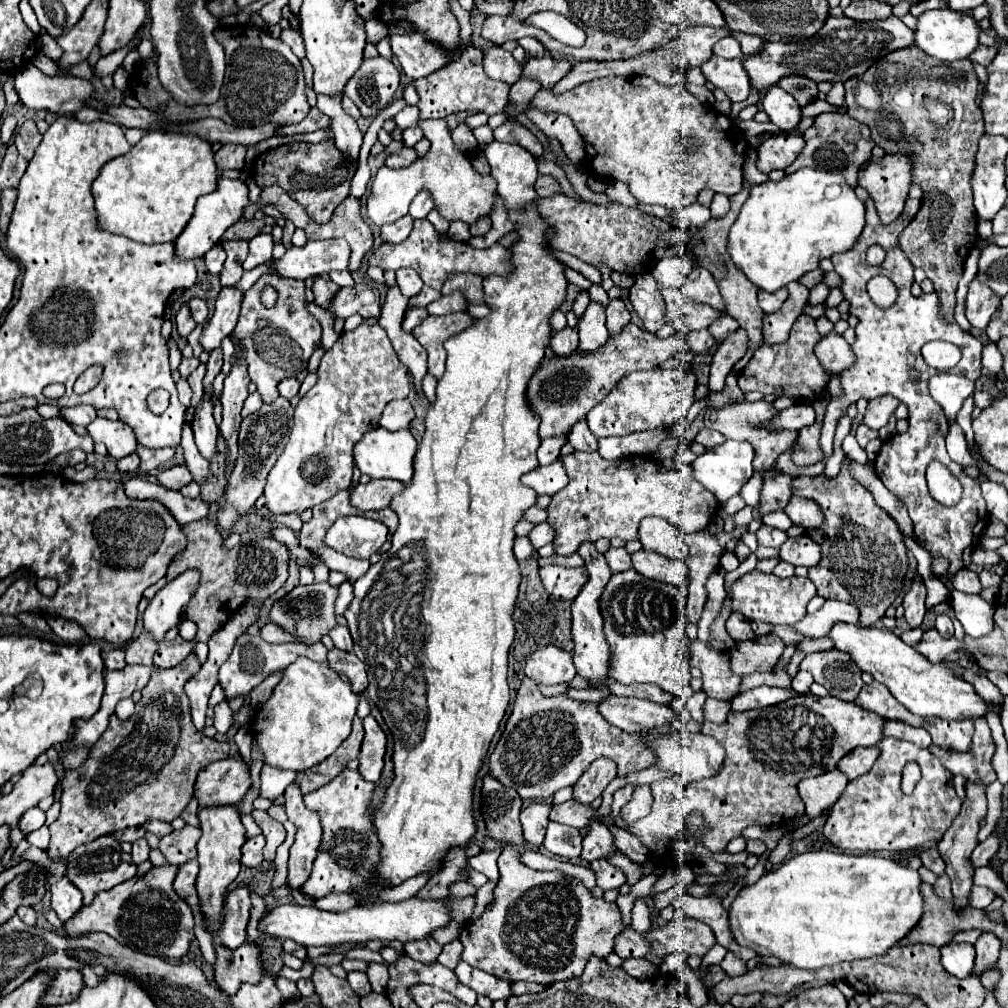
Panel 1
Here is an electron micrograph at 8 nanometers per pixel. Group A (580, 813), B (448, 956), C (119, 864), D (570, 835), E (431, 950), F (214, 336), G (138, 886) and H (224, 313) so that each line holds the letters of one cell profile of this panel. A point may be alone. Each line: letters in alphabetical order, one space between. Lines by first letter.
A
B
C
D
E
F H
G

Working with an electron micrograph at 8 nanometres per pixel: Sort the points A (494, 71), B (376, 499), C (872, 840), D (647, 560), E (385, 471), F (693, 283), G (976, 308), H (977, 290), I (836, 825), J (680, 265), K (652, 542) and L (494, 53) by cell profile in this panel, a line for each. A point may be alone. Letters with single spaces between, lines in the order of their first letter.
A L
B
C I
D
E
F
G H
J
K

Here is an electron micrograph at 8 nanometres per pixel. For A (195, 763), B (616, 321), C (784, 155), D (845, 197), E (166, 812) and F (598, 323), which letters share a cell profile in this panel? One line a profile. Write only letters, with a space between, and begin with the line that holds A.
A E
B
C
D
F

